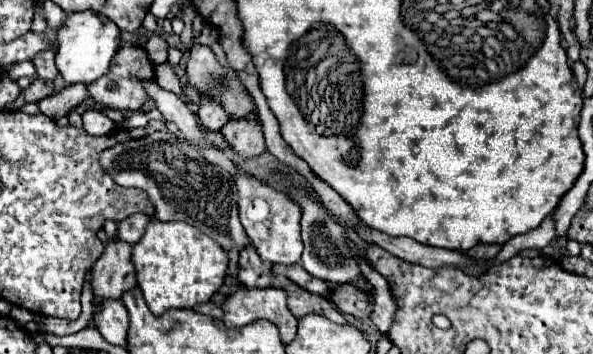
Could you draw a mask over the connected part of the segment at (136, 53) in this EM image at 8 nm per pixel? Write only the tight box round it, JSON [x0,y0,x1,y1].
[87,45,153,111]

